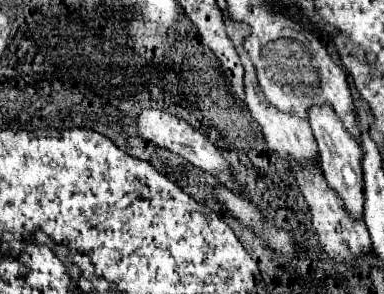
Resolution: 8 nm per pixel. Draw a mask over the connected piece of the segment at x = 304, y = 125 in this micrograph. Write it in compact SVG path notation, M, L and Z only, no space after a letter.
M223 17L223 19L225 19L225 25L227 25L227 35L229 35L231 43L235 45L235 49L237 49L237 53L239 53L239 57L241 57L241 63L243 63L243 67L245 67L245 103L247 103L247 107L249 107L253 119L261 125L263 135L265 135L265 141L267 141L267 147L273 149L273 151L277 151L279 157L283 157L283 159L285 159L287 155L291 155L293 159L317 159L317 153L319 153L319 151L317 151L317 141L315 141L315 137L313 137L313 131L311 131L307 119L297 117L297 115L293 115L293 113L277 111L277 107L271 105L271 103L265 99L265 95L261 93L257 75L255 75L255 71L253 71L253 63L249 61L249 55L247 55L245 49L243 49L243 41L245 41L245 37L249 35L249 29L245 29L245 25L237 25L237 21L229 21L227 17Z

